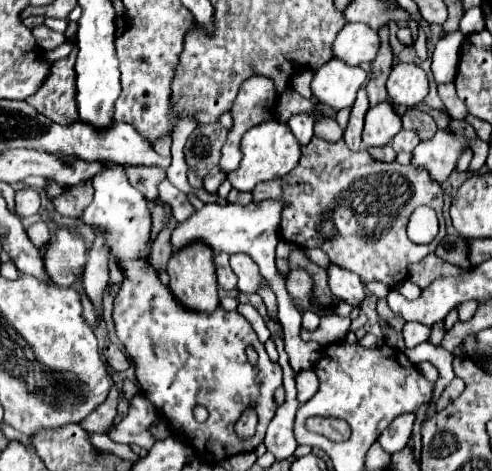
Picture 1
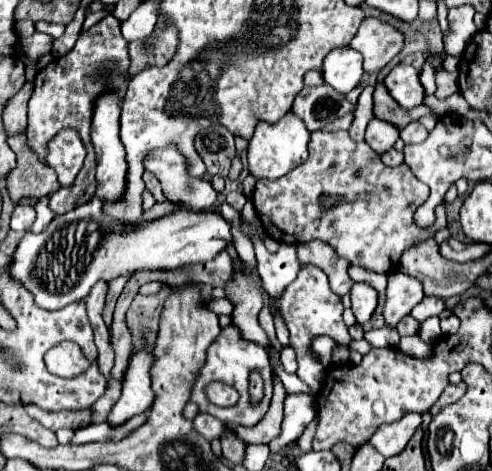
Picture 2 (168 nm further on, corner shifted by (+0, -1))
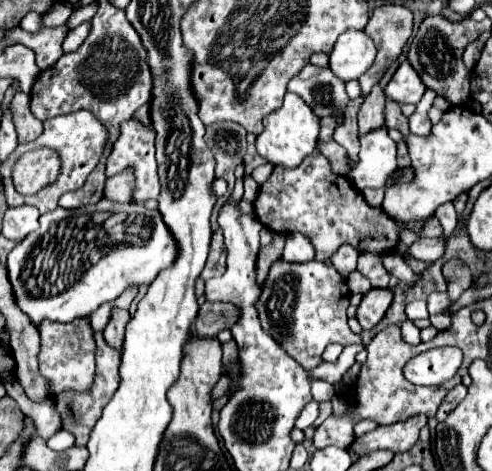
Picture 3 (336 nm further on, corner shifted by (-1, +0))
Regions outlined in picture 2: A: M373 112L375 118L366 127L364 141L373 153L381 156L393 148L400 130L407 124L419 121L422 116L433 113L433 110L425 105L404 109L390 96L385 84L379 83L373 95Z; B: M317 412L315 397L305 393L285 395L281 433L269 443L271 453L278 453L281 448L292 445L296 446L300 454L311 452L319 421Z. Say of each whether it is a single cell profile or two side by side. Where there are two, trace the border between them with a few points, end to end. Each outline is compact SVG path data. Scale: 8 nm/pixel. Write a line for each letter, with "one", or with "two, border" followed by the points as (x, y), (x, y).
A: two, border (375, 117), (387, 121), (399, 130)
B: two, border (316, 416), (304, 428), (294, 444)

